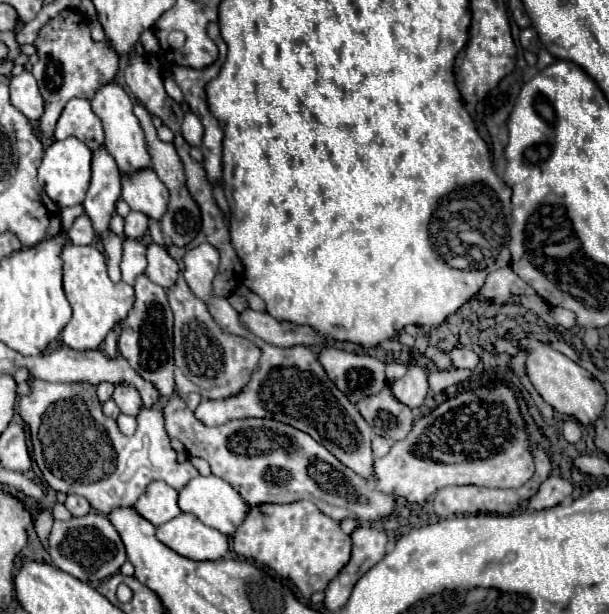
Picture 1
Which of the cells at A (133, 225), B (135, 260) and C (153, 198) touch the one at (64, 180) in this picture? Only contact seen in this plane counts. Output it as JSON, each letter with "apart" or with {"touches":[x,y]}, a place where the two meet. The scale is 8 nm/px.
{"A":"apart","B":"apart","C":"apart"}

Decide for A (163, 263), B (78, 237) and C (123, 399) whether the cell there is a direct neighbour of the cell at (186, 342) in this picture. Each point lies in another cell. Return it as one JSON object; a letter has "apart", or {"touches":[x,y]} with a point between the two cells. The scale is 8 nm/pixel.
{"A":{"touches":[175,280]},"B":"apart","C":"apart"}

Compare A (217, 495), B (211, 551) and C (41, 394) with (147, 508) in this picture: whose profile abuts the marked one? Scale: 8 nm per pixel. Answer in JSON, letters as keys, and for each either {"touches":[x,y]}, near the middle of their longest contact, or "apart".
{"A":{"touches":[177,502]},"B":{"touches":[169,520]},"C":{"touches":[150,483]}}

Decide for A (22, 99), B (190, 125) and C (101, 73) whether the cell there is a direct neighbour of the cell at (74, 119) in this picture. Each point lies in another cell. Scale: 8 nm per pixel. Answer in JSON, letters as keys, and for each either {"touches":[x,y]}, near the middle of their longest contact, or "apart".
{"A":"apart","B":"apart","C":{"touches":[63,109]}}

